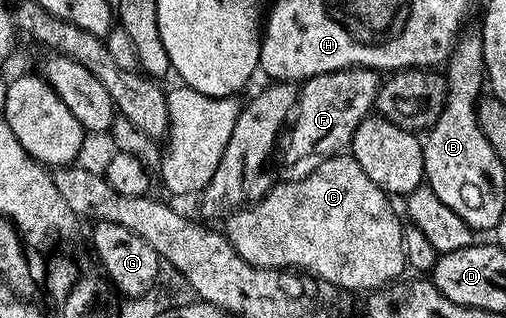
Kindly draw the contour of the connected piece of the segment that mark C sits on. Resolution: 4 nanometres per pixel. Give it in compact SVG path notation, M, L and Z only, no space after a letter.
M339 153L323 158L321 162L317 164L317 166L318 165L319 167L316 168L315 171L308 172L307 175L303 177L303 179L298 179L295 181L295 183L282 183L282 181L275 182L274 186L270 188L270 192L268 192L267 195L263 197L261 201L259 201L258 203L251 203L250 206L243 207L241 211L235 211L233 215L229 216L229 218L225 220L224 234L226 238L230 240L230 244L232 244L233 247L236 249L236 253L240 253L240 257L244 257L244 261L248 261L252 265L256 265L257 267L277 267L279 269L297 269L299 272L317 275L318 278L323 279L324 281L334 283L336 284L336 286L342 288L342 290L347 293L355 293L354 291L362 291L361 293L369 293L371 291L377 291L378 288L387 286L395 282L395 280L397 280L399 276L401 276L398 274L400 274L401 271L405 272L407 270L407 265L406 258L404 257L404 245L402 244L402 228L404 226L404 223L403 220L400 218L400 215L400 220L398 220L398 215L396 212L394 212L393 205L390 204L393 203L391 196L387 195L385 191L381 191L378 188L378 186L376 185L376 181L372 181L372 177L368 177L368 173L364 173L364 169L360 169L360 165L357 163L357 161L354 160L353 155L349 153Z

